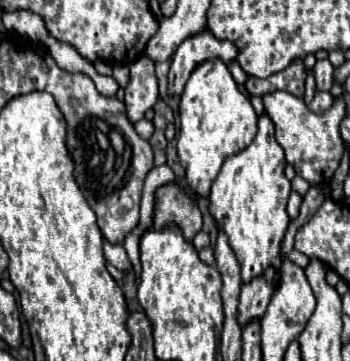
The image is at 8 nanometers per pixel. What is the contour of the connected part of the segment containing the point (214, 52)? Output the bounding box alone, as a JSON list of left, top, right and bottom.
[168,29,236,95]

